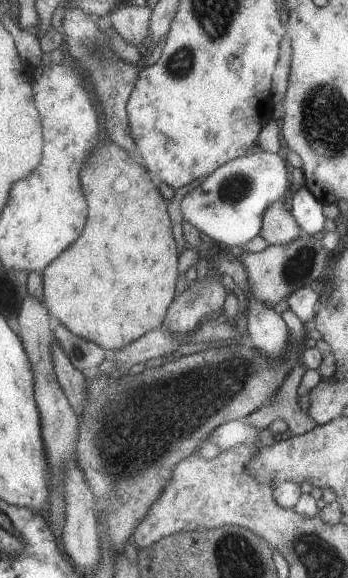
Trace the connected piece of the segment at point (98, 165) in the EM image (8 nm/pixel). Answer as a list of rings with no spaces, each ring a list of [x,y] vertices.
[[[102,141],[97,144],[81,172],[82,190],[88,192],[86,198],[90,200],[90,224],[78,242],[42,272],[44,304],[56,323],[64,323],[74,334],[99,344],[111,353],[163,326],[180,278],[180,250],[174,238],[168,202],[160,192],[158,181],[141,160],[117,142]]]

